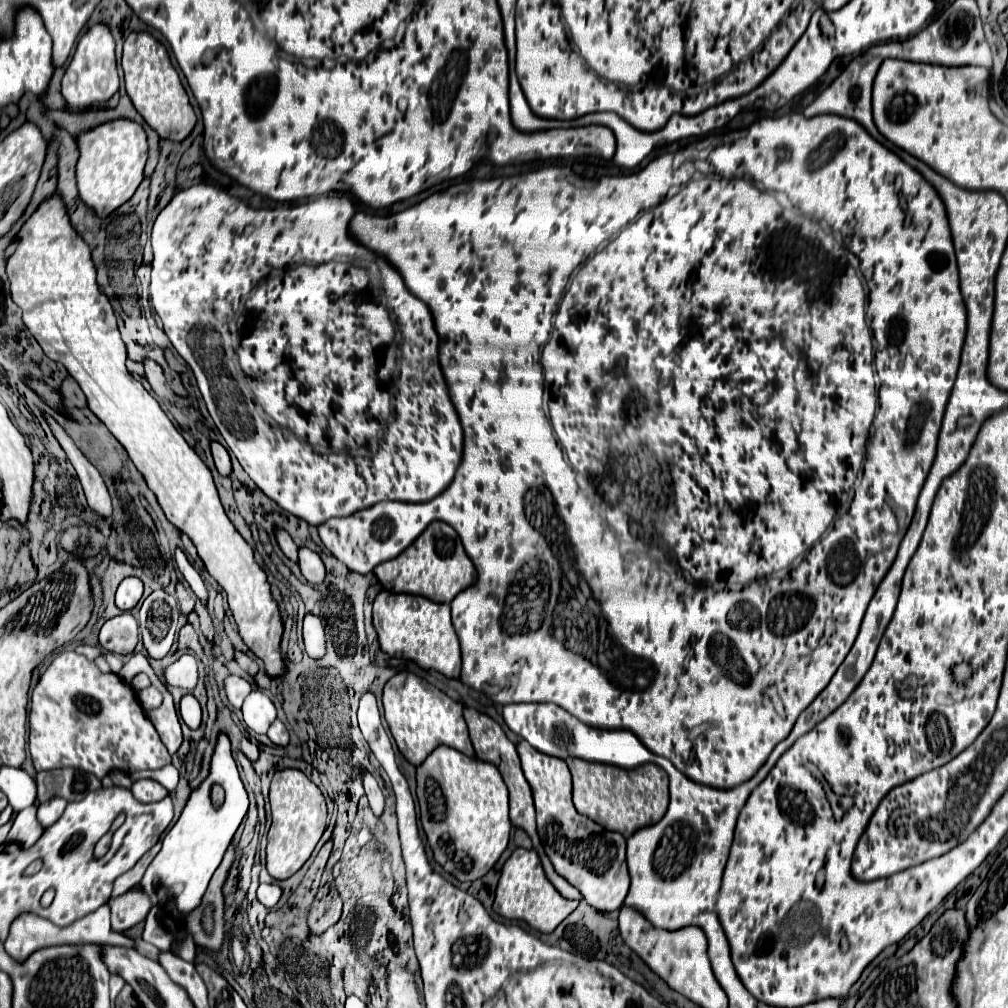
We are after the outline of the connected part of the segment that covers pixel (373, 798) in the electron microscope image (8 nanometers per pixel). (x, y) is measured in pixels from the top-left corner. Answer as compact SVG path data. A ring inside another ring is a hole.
M368 772L362 774L362 782L364 782L364 790L366 790L366 796L370 800L370 808L372 808L374 816L382 816L382 812L384 812L384 794L382 794L378 782Z

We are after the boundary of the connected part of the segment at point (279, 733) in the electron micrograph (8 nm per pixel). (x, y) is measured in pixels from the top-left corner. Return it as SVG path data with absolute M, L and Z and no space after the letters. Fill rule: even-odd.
M273 722L270 728L268 729L267 736L270 736L270 740L273 744L282 746L282 742L286 744L288 742L288 730L284 728L282 722Z

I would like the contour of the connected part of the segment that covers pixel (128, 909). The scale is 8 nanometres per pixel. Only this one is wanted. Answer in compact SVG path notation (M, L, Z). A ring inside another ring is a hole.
M132 888L122 896L110 898L108 906L112 908L112 928L116 932L124 932L126 928L146 920L152 908L152 900L142 888Z

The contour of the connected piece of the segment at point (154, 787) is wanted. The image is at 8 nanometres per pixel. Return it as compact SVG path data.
M138 780L132 784L130 790L136 796L136 800L140 800L140 802L158 802L168 794L168 790L162 788L154 780Z

